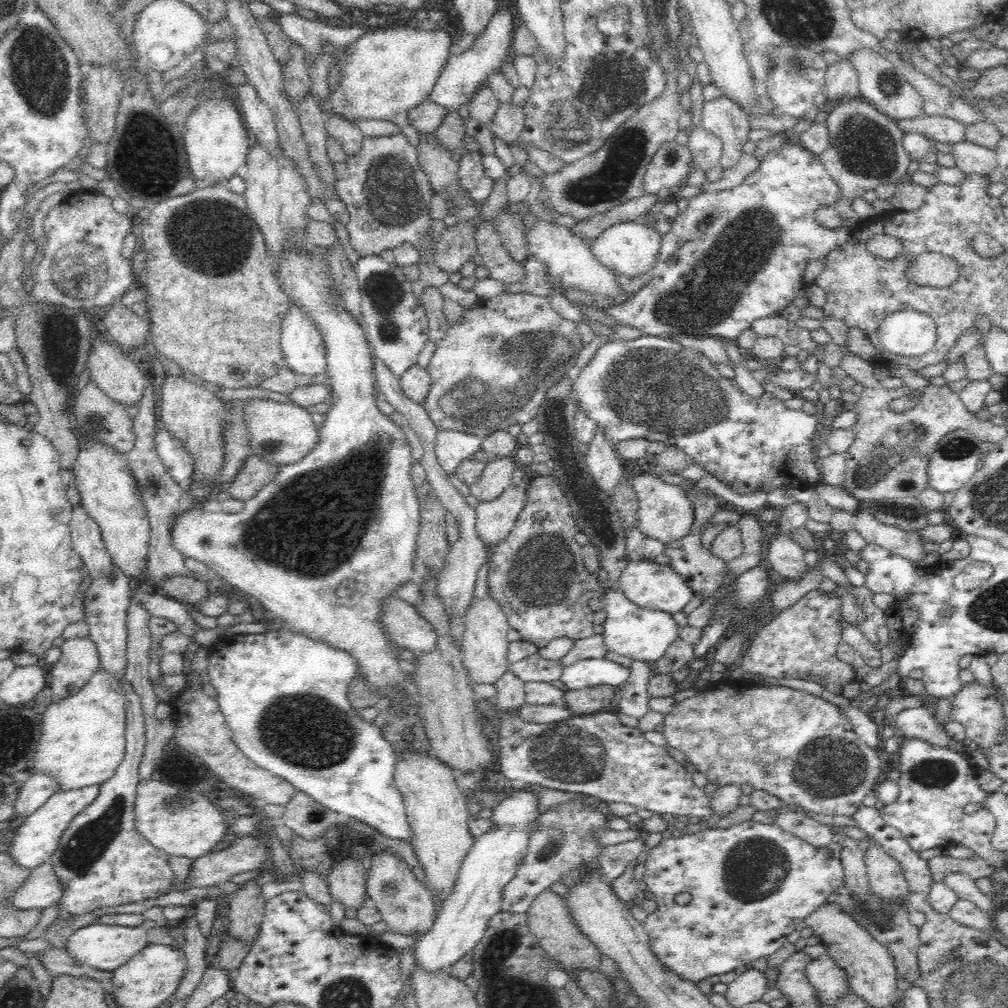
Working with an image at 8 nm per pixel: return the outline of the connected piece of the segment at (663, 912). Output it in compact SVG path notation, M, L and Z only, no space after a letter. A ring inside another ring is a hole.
M750 820L724 830L710 828L696 832L696 834L683 834L681 838L662 839L658 846L650 850L645 861L645 875L642 879L642 886L654 894L653 899L656 901L657 907L643 921L643 927L648 933L650 948L657 956L657 960L666 969L678 975L680 979L697 983L699 980L704 980L710 976L742 971L747 969L754 960L774 954L781 946L786 944L786 936L796 929L796 924L804 921L812 912L816 912L822 904L826 904L830 894L842 883L844 883L843 865L837 854L834 856L823 854L815 846L797 838L794 834L781 830L775 824L762 824L762 822ZM681 892L690 894L690 901L685 905L678 905L674 901L674 897Z

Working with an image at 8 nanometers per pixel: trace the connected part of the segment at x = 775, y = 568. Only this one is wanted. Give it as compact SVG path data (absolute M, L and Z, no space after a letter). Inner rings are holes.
M779 532L763 559L778 580L800 580L810 571L804 560L805 550L788 534Z

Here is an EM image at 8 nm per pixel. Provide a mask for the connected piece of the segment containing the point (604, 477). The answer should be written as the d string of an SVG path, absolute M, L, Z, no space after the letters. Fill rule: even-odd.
M600 425L595 428L584 457L597 489L613 497L621 484L624 467L620 463L616 445L608 441Z

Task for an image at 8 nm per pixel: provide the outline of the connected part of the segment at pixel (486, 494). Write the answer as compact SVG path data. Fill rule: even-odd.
M511 457L491 460L480 478L470 486L470 494L479 502L496 500L511 485L512 472L515 466Z

